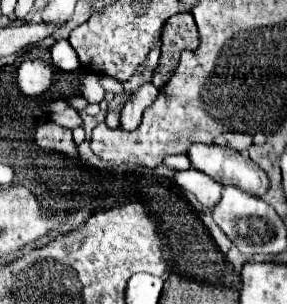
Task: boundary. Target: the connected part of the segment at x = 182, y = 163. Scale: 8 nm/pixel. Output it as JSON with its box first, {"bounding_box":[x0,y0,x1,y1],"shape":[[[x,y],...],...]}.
{"bounding_box":[165,155,191,169],"shape":[[[173,155],[173,157],[167,157],[167,159],[165,159],[165,165],[171,167],[171,169],[189,169],[189,167],[191,167],[187,155]]]}

